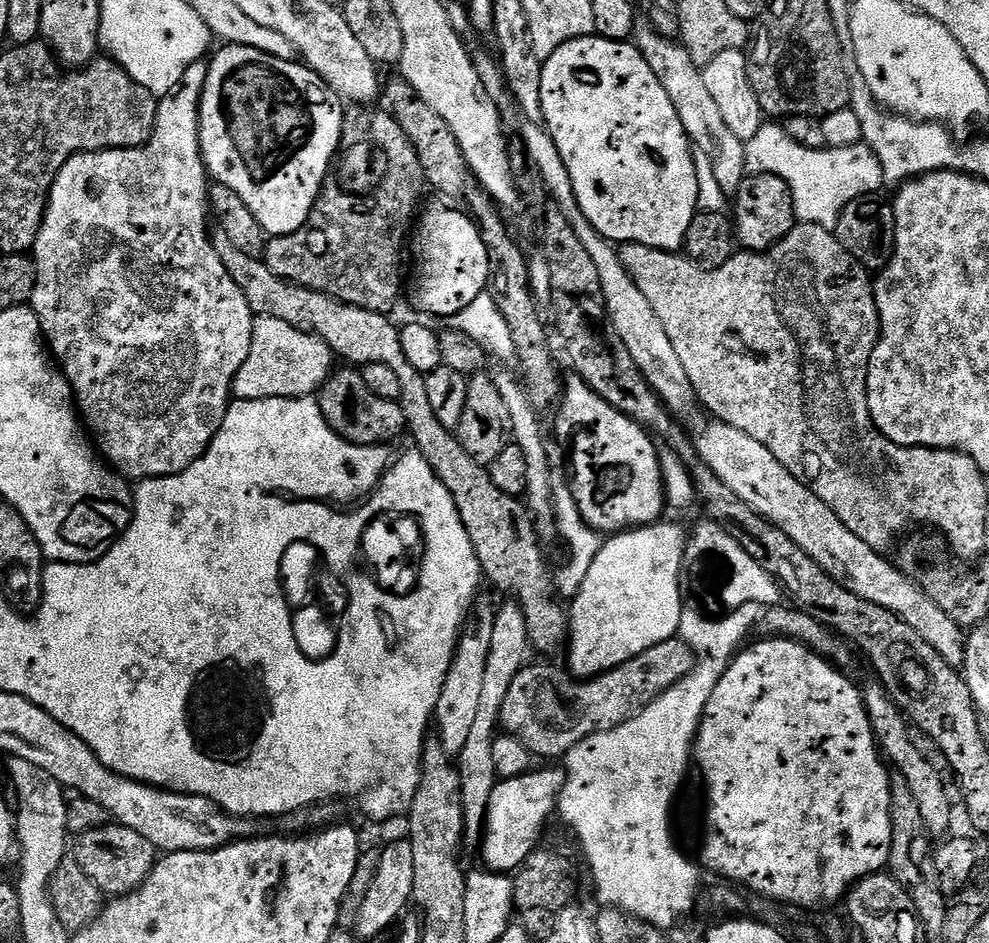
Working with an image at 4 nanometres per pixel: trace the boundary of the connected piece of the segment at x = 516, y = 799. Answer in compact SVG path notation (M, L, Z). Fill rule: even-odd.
M556 766L537 767L522 773L518 778L500 780L494 786L494 794L490 796L490 806L488 807L488 818L484 821L484 835L482 837L482 849L484 848L484 860L489 869L501 874L515 873L524 863L530 854L536 851L541 843L540 835L544 832L544 827L548 824L548 819L554 816L558 808L558 798L564 795L565 769L552 768Z

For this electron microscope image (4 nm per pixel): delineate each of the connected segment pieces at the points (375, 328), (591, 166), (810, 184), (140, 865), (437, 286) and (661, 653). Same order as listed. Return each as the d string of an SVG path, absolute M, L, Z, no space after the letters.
M213 231L211 237L216 253L222 258L222 266L226 266L226 274L238 282L256 316L282 318L282 322L290 322L290 326L322 338L322 342L330 345L333 353L339 359L341 356L344 359L341 361L349 365L382 362L382 366L390 366L390 370L398 374L407 431L410 436L412 432L411 443L420 451L422 458L426 458L430 470L434 470L442 486L450 490L450 498L454 498L462 526L466 526L466 534L470 534L481 573L487 581L489 578L498 591L509 592L508 596L518 601L526 618L528 643L535 651L536 648L540 652L556 652L559 648L561 651L568 642L568 612L558 599L550 568L548 572L544 565L544 552L540 549L540 536L536 533L537 521L528 511L525 501L510 494L502 494L502 490L494 486L487 467L474 462L474 458L462 450L462 442L458 442L455 431L438 422L430 406L430 397L426 394L425 373L416 370L402 350L400 328L392 325L383 312L362 310L318 290L278 278L278 274L270 271L263 259L242 254L242 250L238 250L238 246L234 246L234 242L230 242L230 238L226 238L222 231Z
M587 36L581 40L571 40L566 42L554 54L550 54L548 60L543 61L542 86L539 90L539 101L548 104L548 116L556 128L551 129L554 142L562 154L562 162L566 162L566 170L570 170L570 182L574 186L574 194L578 198L578 204L582 214L602 234L607 240L621 244L641 244L657 248L663 252L679 253L684 246L686 230L690 230L690 222L696 216L698 211L696 203L698 202L698 178L700 172L696 168L696 160L692 157L694 145L688 138L688 134L682 124L682 118L678 116L678 110L674 108L674 102L670 100L670 94L662 88L662 82L646 66L646 58L636 49L635 43L621 42L618 40L603 40L601 36Z
M765 122L758 130L758 134L754 134L754 138L747 141L748 171L752 174L769 172L783 178L786 186L790 186L792 191L794 210L799 223L817 224L829 230L835 229L842 210L850 202L854 202L854 198L879 193L885 187L884 170L880 160L867 144L861 142L845 148L807 148L792 140L787 127L780 125L779 128L776 124L779 123Z
M103 824L100 828L83 833L79 840L80 845L77 848L75 845L74 848L74 859L108 898L125 896L139 888L140 883L152 873L152 867L158 859L157 848L149 840L142 838L142 834L130 830L124 824Z
M444 204L438 205L437 208L427 208L423 209L410 240L410 256L411 259L412 256L416 259L416 293L413 294L412 300L416 303L417 313L425 312L445 318L465 310L466 306L470 306L489 287L488 251L482 242L478 226L467 211L459 207L447 208Z
M673 638L658 646L650 646L650 650L638 654L638 658L630 658L630 662L622 662L622 666L591 678L574 678L571 672L563 667L555 668L552 664L529 663L521 669L507 691L506 700L501 706L499 727L507 735L523 742L532 751L533 757L545 756L548 762L555 761L552 760L555 756L567 757L568 752L578 746L578 742L633 720L647 704L654 702L654 698L690 675L696 668L697 659L695 650L686 641Z

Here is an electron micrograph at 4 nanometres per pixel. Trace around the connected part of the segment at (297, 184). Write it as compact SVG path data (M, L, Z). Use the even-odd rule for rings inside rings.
M225 43L220 53L216 57L211 57L208 65L208 77L204 83L204 89L200 92L201 101L201 148L204 154L204 164L208 167L208 173L216 184L226 186L250 206L250 214L258 218L258 222L264 228L269 237L285 236L294 230L298 230L310 218L312 208L316 205L317 198L320 197L320 190L324 186L324 181L328 179L334 168L334 161L342 148L344 130L346 127L346 115L344 116L345 101L340 93L333 90L321 76L309 68L304 62L293 60L283 60L272 57L262 50L251 49L250 46L234 45Z

